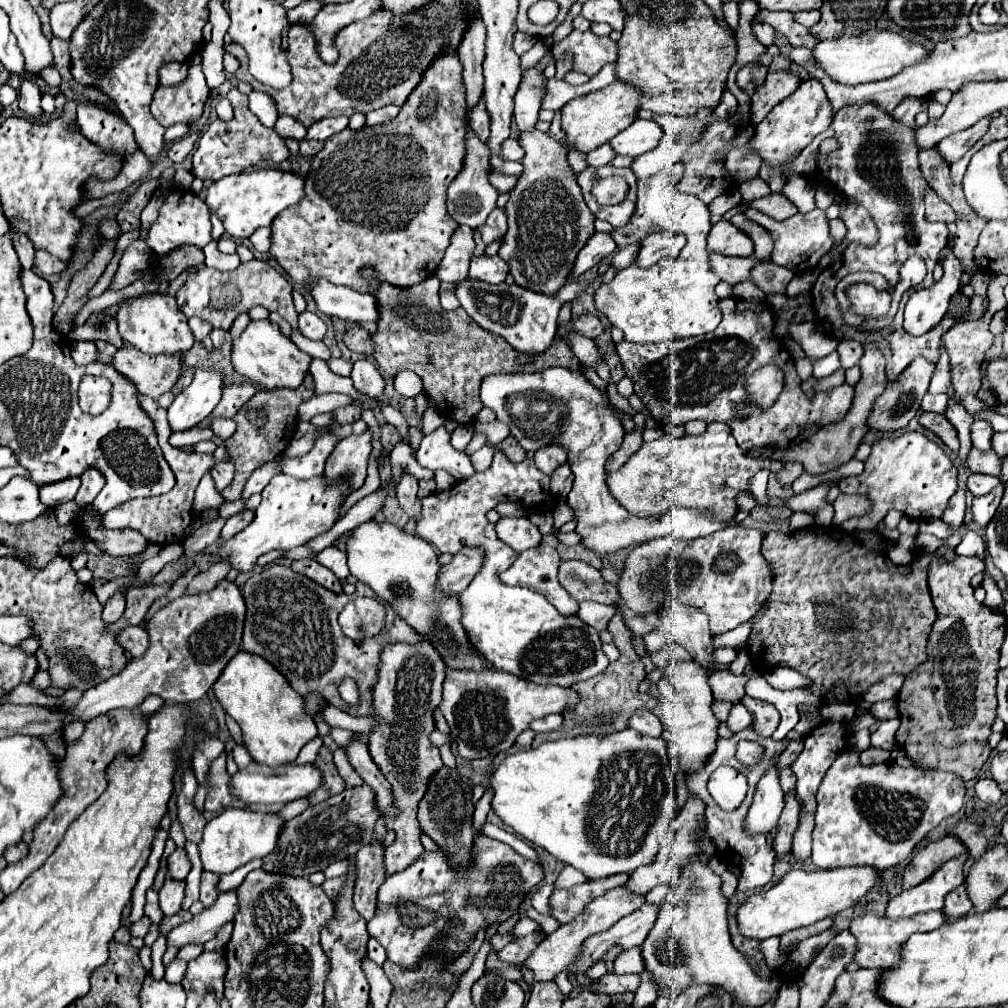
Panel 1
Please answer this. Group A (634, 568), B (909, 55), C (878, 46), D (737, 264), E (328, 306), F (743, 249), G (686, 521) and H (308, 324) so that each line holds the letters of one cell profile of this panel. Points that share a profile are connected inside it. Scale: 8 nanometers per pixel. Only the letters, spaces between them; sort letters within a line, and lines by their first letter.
A
B C
D
E
F
G
H

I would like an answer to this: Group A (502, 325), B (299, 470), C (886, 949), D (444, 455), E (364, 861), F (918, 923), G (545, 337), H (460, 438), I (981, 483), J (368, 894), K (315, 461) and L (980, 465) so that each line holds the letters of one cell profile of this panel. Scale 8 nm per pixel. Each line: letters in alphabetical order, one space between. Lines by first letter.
A G
B K
C F
D
E J
H
I
L

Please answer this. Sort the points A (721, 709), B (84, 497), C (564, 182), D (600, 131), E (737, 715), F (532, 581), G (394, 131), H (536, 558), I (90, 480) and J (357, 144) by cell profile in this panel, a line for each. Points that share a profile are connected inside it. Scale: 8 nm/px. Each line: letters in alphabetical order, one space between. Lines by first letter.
A
B I
C
D
E
F H
G J

